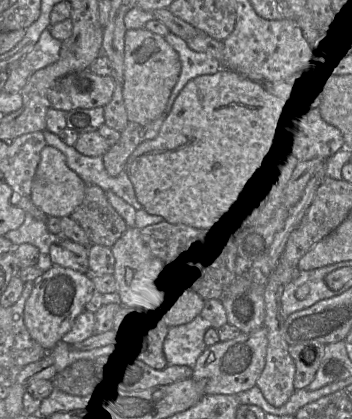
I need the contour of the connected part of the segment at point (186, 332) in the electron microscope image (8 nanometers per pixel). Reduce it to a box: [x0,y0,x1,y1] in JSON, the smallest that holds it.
[164,315,210,370]

